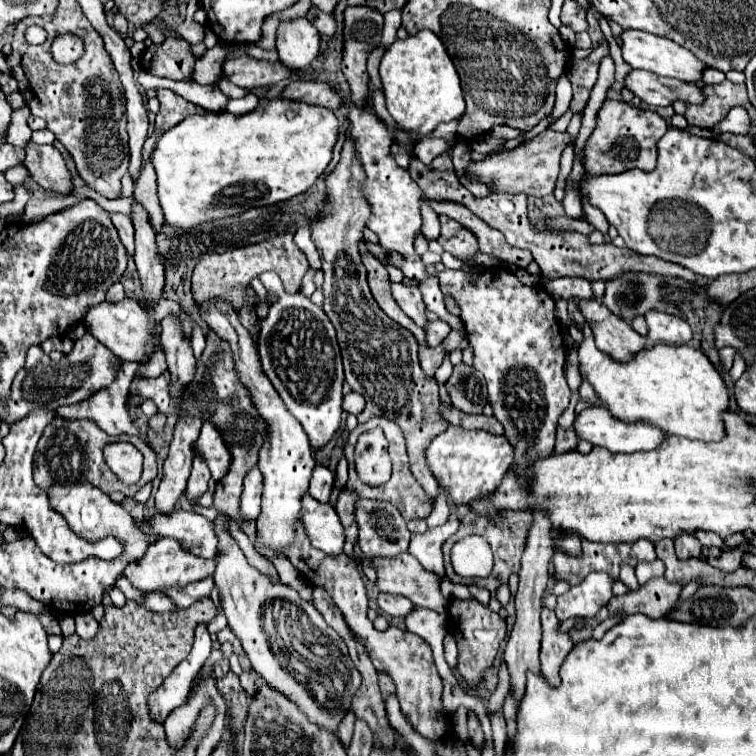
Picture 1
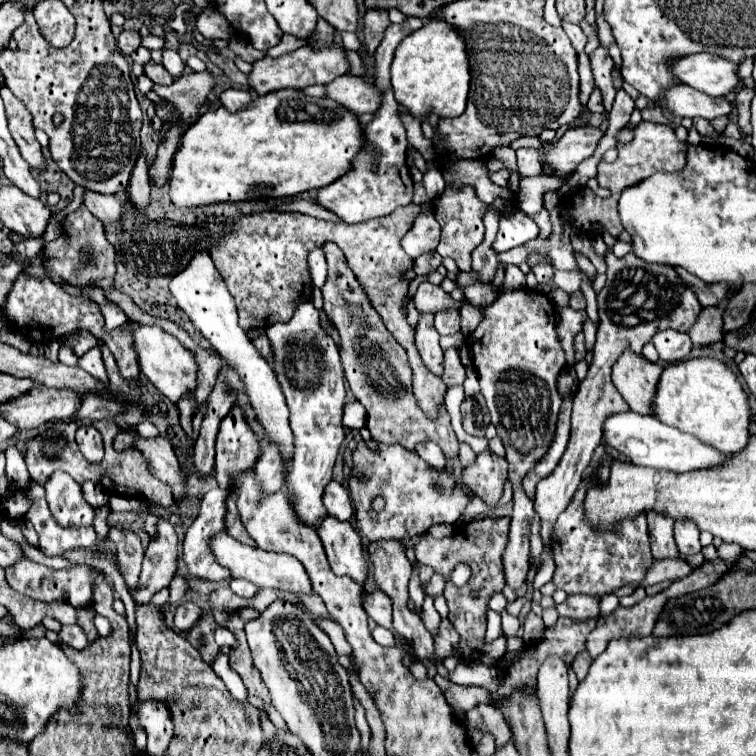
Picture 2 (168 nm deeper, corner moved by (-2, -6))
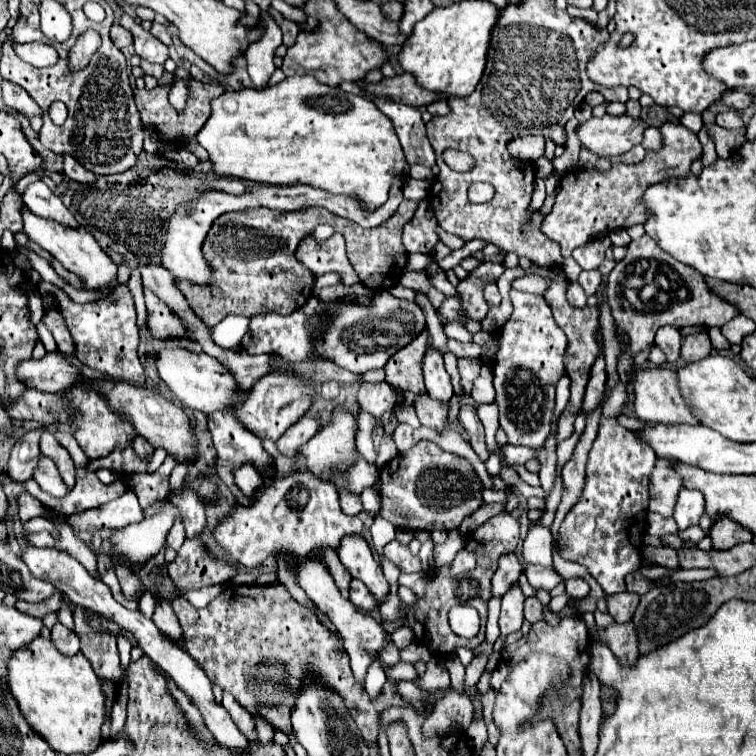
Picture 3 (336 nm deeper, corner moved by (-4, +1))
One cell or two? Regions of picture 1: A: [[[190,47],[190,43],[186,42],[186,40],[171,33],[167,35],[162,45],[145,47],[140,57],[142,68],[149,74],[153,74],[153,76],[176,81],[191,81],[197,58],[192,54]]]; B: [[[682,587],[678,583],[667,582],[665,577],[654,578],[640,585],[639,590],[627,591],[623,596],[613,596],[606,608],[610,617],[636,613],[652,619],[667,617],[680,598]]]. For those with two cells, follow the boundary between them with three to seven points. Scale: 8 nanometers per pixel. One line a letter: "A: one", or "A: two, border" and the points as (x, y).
A: one
B: one

